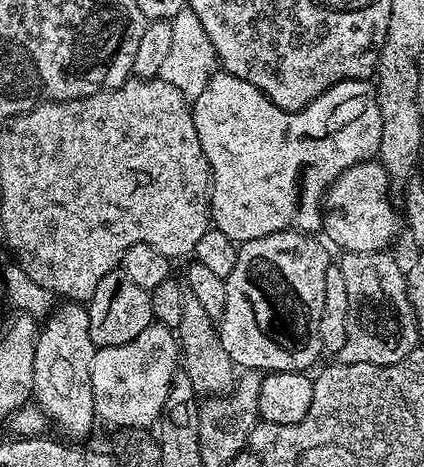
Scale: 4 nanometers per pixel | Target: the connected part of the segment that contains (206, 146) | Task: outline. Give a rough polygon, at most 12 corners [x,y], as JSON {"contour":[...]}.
{"contour":[[214,73],[191,102],[211,222],[238,244],[317,232],[376,159],[376,89],[302,110]]}

